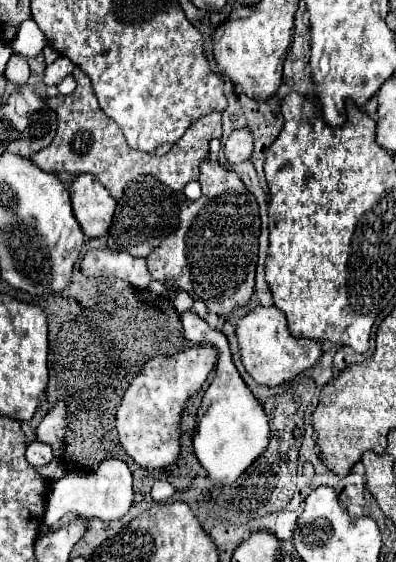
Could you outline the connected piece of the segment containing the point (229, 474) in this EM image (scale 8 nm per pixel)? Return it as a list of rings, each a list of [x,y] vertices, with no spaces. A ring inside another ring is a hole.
[[[185,311],[181,315],[181,323],[185,339],[197,344],[213,345],[219,351],[215,379],[211,381],[211,387],[205,391],[203,403],[199,407],[199,425],[193,437],[193,445],[195,445],[195,455],[199,463],[207,469],[209,477],[221,485],[227,485],[233,483],[237,477],[241,477],[245,469],[267,451],[271,435],[269,421],[263,407],[259,405],[251,389],[241,379],[237,367],[233,365],[227,337],[221,331],[211,329],[207,321],[203,321],[199,315],[191,311]]]

